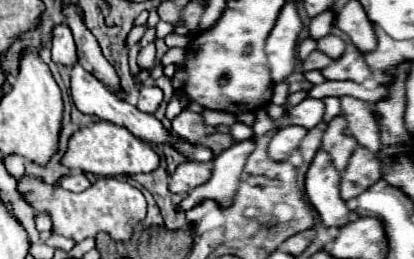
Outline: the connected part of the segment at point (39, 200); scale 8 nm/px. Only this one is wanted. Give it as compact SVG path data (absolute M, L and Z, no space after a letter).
M25 172L25 176L17 182L17 192L31 206L35 216L39 212L47 212L51 216L55 234L75 242L95 238L99 232L109 234L115 242L127 242L147 214L145 196L125 178L99 178L95 184L91 184L91 188L75 194Z

